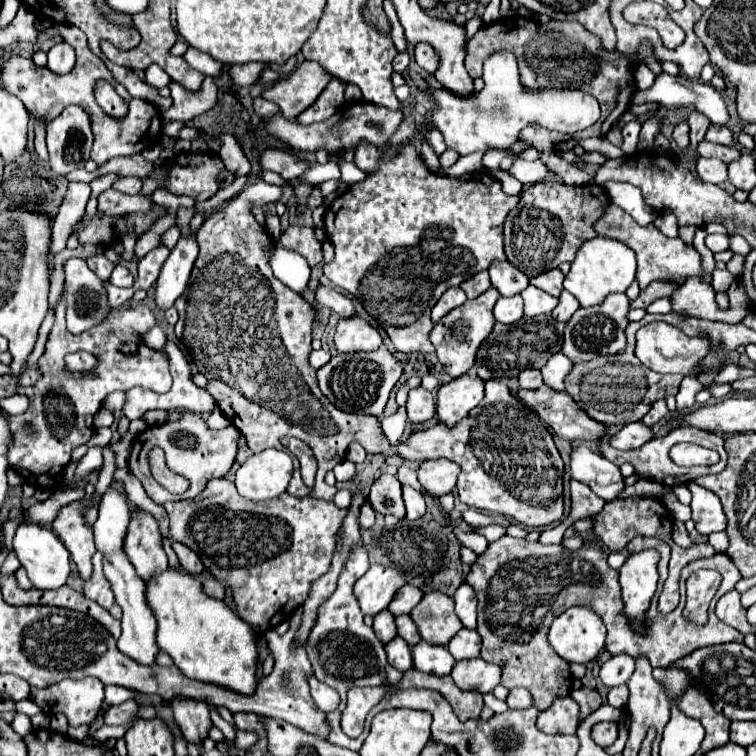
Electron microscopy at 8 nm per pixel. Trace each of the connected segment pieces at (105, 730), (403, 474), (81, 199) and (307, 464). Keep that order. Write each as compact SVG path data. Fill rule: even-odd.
M103 726L101 730L97 730L93 734L93 738L115 738L115 740L119 740L119 738L123 738L125 732L127 732L125 726Z
M400 466L397 469L397 477L401 483L411 485L414 489L420 491L422 494L427 493L427 491L425 491L418 482L416 471L411 470L406 466Z
M73 182L69 184L67 196L59 208L59 214L53 222L53 232L51 232L51 250L49 250L49 274L55 268L55 254L59 250L65 250L67 238L73 230L73 224L79 222L79 218L85 214L85 204L89 200L91 188L89 184L83 182Z
M283 438L281 442L283 442L285 448L289 448L289 451L295 454L299 460L301 476L305 485L309 487L313 486L318 464L311 448L309 448L305 442L297 440L297 438Z

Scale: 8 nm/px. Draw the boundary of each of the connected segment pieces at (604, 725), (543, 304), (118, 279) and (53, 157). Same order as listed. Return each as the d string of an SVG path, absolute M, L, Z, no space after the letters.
M599 722L599 724L595 724L593 730L591 730L591 738L601 748L611 746L617 740L617 724L615 722Z
M529 286L527 290L523 290L523 300L525 300L525 316L529 318L535 318L535 316L541 316L541 314L549 314L553 312L553 308L557 306L557 298L553 298L551 294L535 288L535 286Z
M117 264L115 270L113 270L113 274L111 274L111 278L109 278L109 282L111 282L113 286L123 286L123 288L127 288L127 286L133 284L133 276L131 276L131 272L129 272L125 266Z
M67 106L55 120L47 124L49 166L65 176L83 168L93 146L93 130L87 112L81 106Z

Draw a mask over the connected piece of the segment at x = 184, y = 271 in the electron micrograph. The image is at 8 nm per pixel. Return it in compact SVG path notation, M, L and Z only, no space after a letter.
M195 214L191 218L191 232L189 236L181 236L175 248L171 250L169 258L165 260L161 274L157 278L157 288L155 288L155 302L159 308L167 310L173 306L173 302L183 294L191 268L197 260L199 246L197 246L197 230L203 224L203 216Z

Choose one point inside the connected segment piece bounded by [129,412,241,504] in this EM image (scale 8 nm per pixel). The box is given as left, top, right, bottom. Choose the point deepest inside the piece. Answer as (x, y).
(204, 454)

